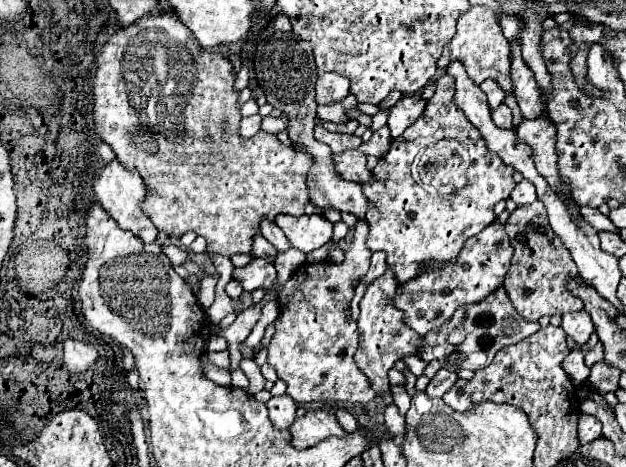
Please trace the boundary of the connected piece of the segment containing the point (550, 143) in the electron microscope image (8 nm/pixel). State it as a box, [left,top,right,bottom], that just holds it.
[516,110,570,202]

